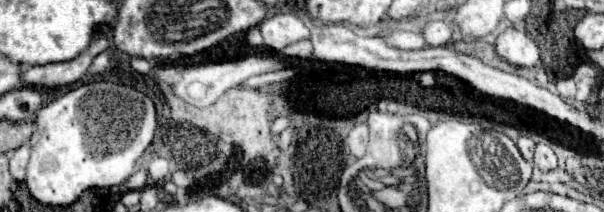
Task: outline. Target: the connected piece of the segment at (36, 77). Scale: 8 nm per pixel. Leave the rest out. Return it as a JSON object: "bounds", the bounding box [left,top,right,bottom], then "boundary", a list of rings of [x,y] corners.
{"bounds":[22,38,110,88],"boundary":[[[100,38],[100,40],[92,42],[90,48],[74,60],[58,62],[58,64],[46,64],[46,66],[26,66],[22,70],[24,84],[42,86],[42,88],[60,88],[60,86],[74,84],[84,76],[92,58],[96,54],[104,52],[108,46],[110,46],[110,42],[106,38]]]}

